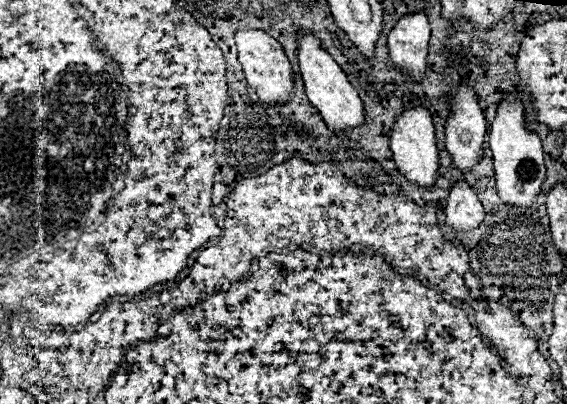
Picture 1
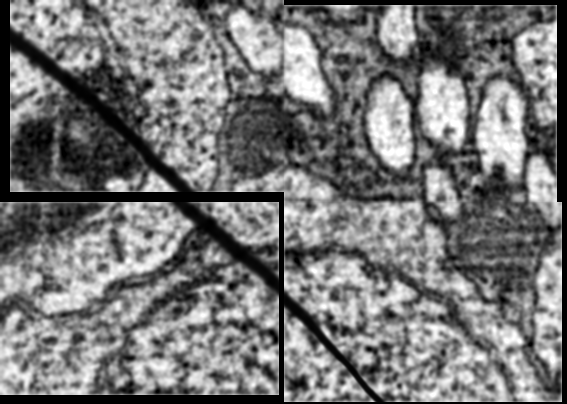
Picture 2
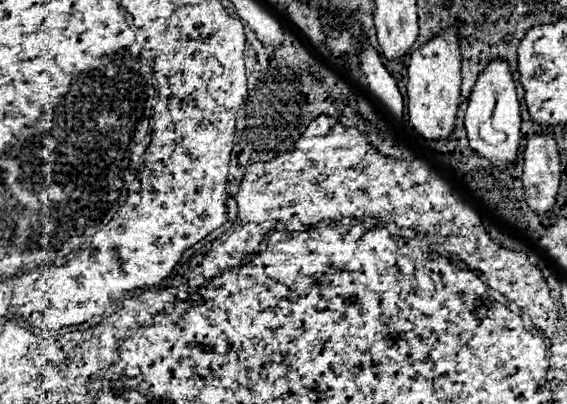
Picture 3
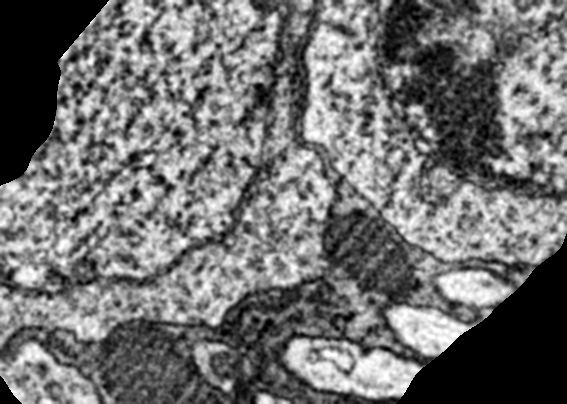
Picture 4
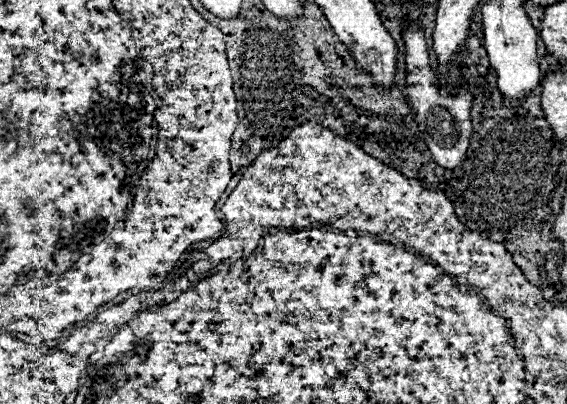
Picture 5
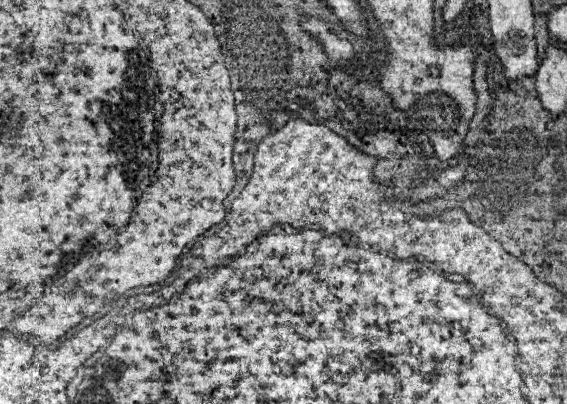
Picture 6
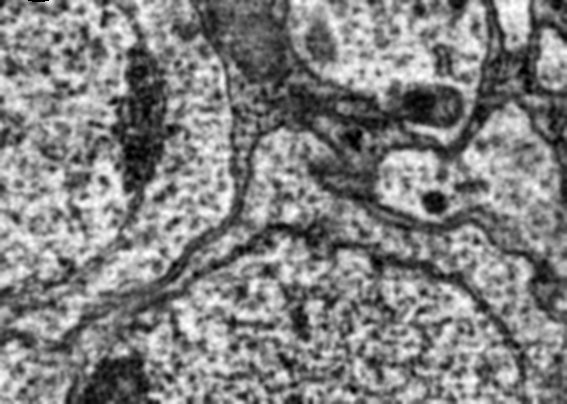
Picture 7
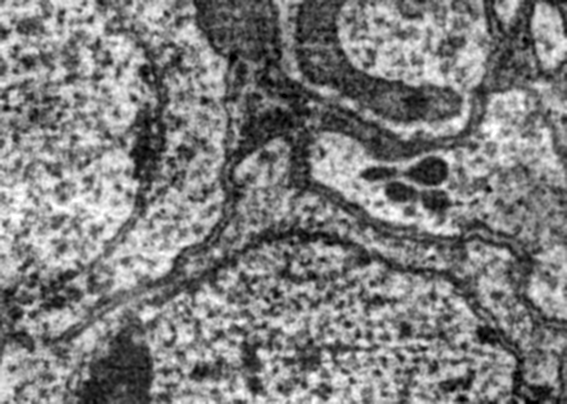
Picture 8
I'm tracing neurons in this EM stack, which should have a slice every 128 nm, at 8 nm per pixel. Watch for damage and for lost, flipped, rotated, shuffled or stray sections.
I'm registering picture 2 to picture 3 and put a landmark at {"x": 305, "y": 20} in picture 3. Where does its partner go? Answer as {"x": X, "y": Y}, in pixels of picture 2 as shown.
{"x": 305, "y": 13}

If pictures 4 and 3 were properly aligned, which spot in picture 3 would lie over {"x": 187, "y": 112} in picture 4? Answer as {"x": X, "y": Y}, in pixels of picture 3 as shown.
{"x": 284, "y": 326}

